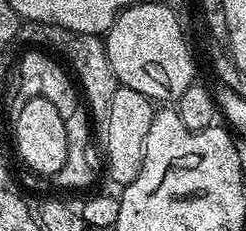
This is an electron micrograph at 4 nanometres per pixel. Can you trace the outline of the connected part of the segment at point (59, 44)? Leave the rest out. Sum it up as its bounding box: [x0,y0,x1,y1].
[18,21,119,124]

